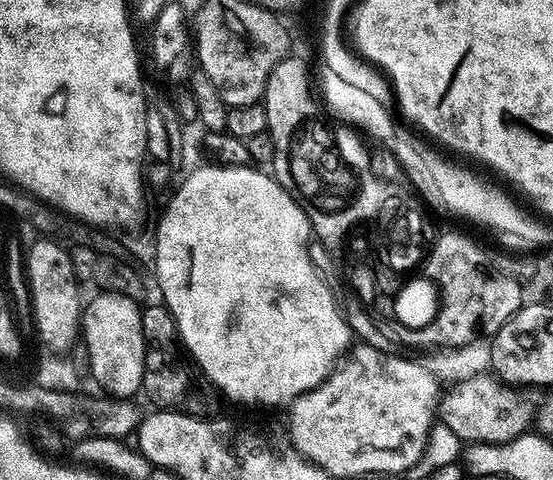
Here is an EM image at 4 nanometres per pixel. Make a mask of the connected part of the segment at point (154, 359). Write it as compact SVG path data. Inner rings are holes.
M166 306L142 308L141 329L145 337L145 369L143 370L142 394L148 395L155 402L154 406L159 409L182 409L184 412L202 416L211 407L211 395L213 388L211 382L201 377L194 362L189 361L189 356L181 346L179 331L175 328L175 319Z

